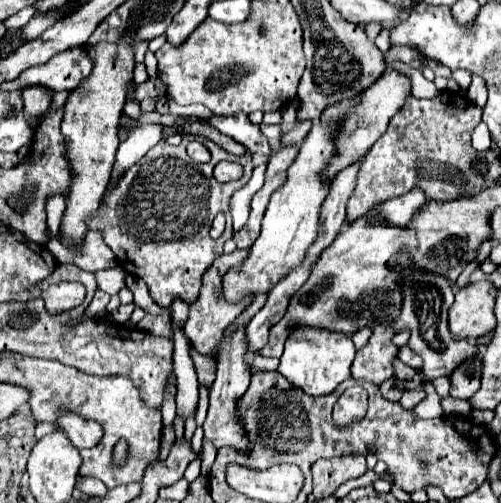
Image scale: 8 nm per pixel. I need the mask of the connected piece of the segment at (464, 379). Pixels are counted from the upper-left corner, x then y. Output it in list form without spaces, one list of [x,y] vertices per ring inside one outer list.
[[[476,357],[470,363],[462,363],[450,375],[450,397],[454,399],[470,399],[480,389],[480,375],[482,375],[482,361]]]

